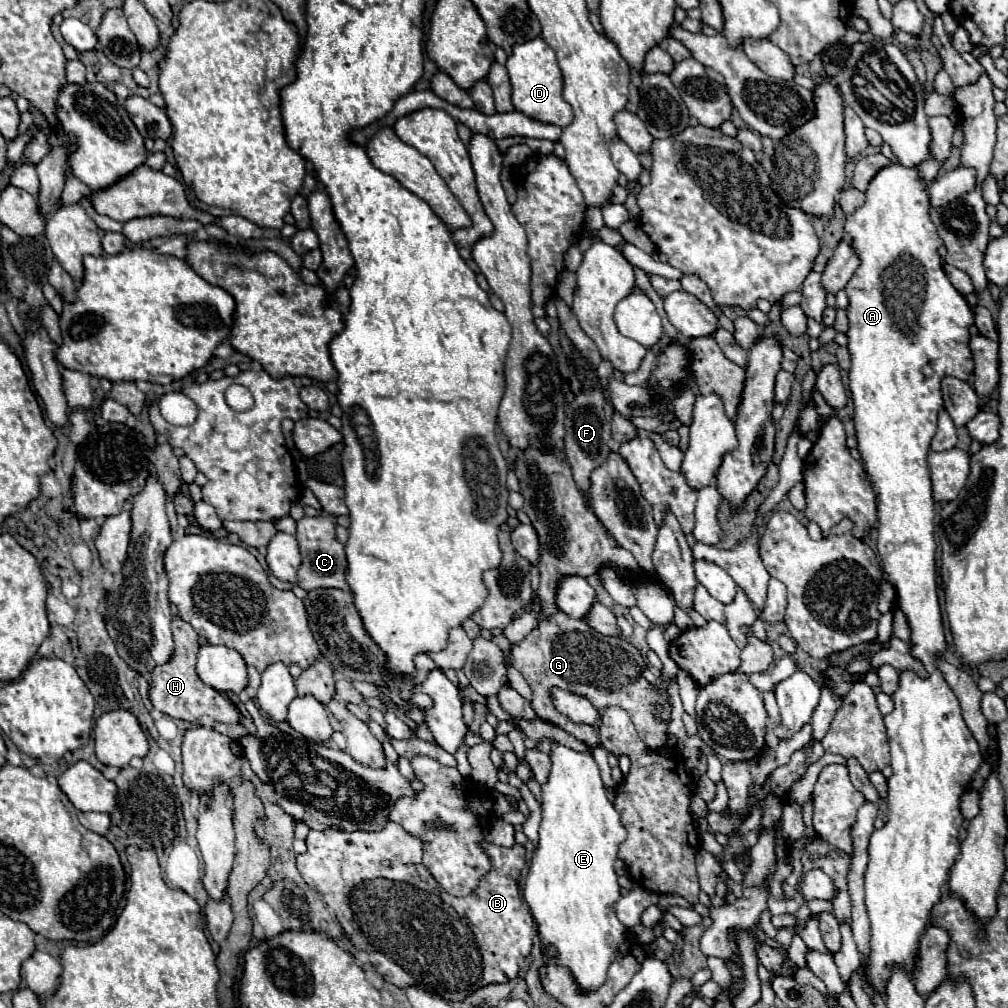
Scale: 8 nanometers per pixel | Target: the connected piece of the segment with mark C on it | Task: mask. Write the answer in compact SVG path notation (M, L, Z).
M304 516L302 520L296 522L296 540L300 546L302 554L302 564L298 568L298 580L296 584L304 590L314 590L314 588L342 588L350 592L350 586L346 582L346 572L348 572L348 562L346 562L346 552L344 544L338 542L334 534L334 522L328 516L316 516L308 518Z

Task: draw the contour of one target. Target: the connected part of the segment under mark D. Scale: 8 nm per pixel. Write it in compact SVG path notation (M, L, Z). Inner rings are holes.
M536 36L524 44L516 44L512 48L512 56L506 60L506 68L512 82L512 104L518 112L526 114L532 120L540 120L544 124L554 124L566 128L572 122L572 110L562 100L562 72L558 68L558 60L554 50Z

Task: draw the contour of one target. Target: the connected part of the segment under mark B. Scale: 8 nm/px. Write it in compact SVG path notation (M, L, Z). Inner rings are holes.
M386 822L382 830L310 830L306 838L308 850L296 856L298 870L308 886L318 888L328 910L336 914L338 924L350 942L370 954L372 966L384 980L394 986L420 986L446 1000L464 1000L474 990L488 984L504 984L518 976L524 958L532 950L534 918L522 902L518 876L526 866L526 850L520 844L502 848L486 842L486 854L492 862L492 882L482 882L466 896L456 898L446 894L430 872L422 866L422 842L402 830L396 822Z

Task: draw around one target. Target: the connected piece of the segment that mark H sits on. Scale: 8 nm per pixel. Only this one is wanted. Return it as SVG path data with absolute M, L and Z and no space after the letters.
M174 618L172 634L174 634L174 652L172 652L170 660L152 670L152 682L150 682L150 690L148 690L148 698L150 698L152 706L172 718L180 718L180 720L188 720L188 722L196 722L202 716L210 716L218 722L238 722L240 714L238 714L236 706L226 698L226 694L206 686L194 670L196 654L200 648L200 638L194 632L194 628L188 622L184 622L182 618Z

